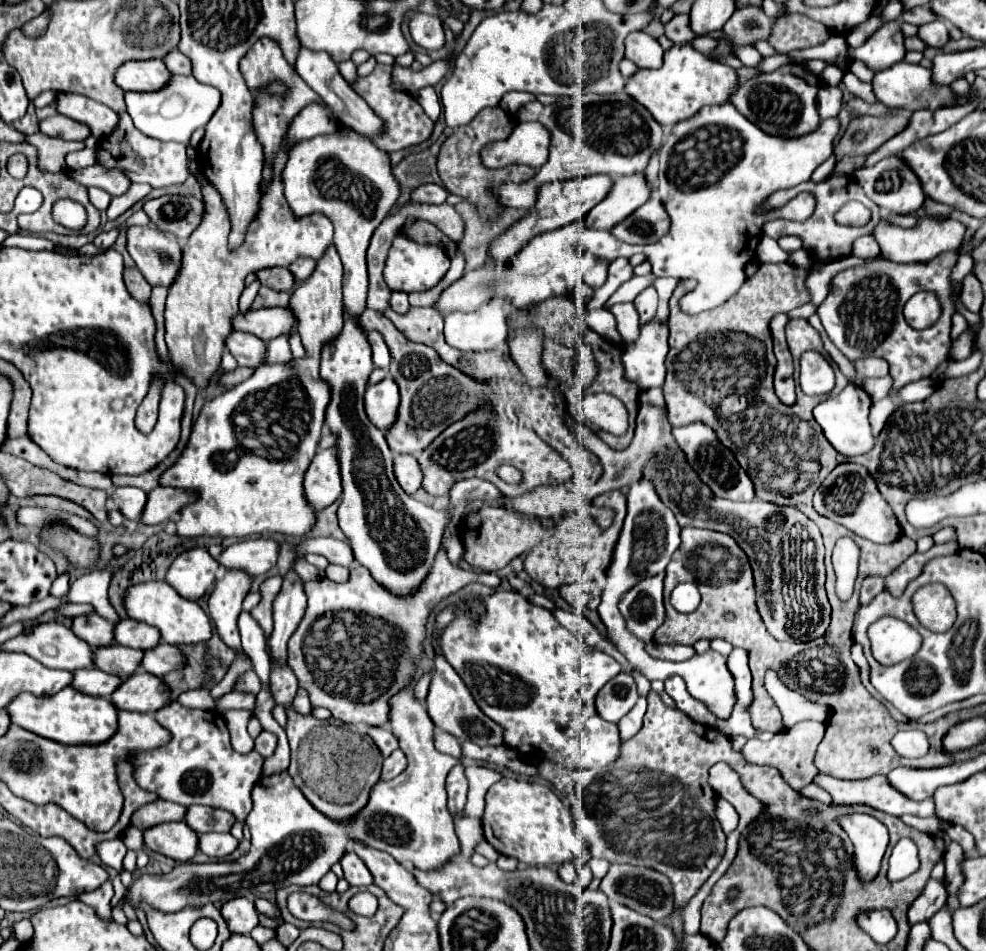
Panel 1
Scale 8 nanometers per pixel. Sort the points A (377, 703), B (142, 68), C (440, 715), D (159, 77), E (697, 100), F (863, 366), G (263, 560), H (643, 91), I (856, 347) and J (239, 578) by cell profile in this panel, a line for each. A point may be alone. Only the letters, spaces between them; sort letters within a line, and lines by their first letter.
A
B D
C
E H
F
G
I
J

